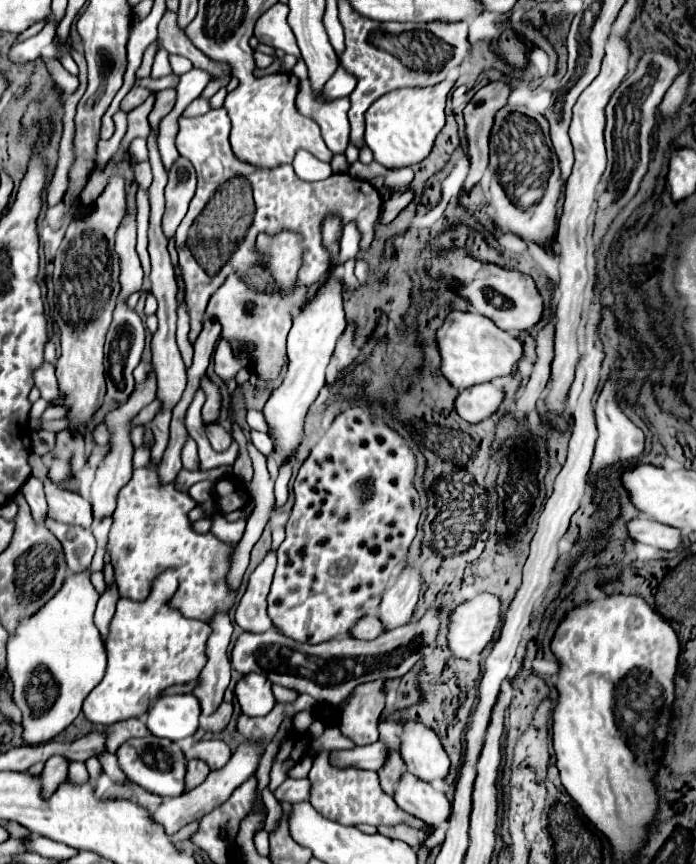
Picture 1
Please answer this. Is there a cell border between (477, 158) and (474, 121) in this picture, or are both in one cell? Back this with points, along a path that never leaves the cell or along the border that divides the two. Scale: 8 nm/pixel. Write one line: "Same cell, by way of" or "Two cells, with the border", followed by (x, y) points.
Same cell, by way of (475, 152)

